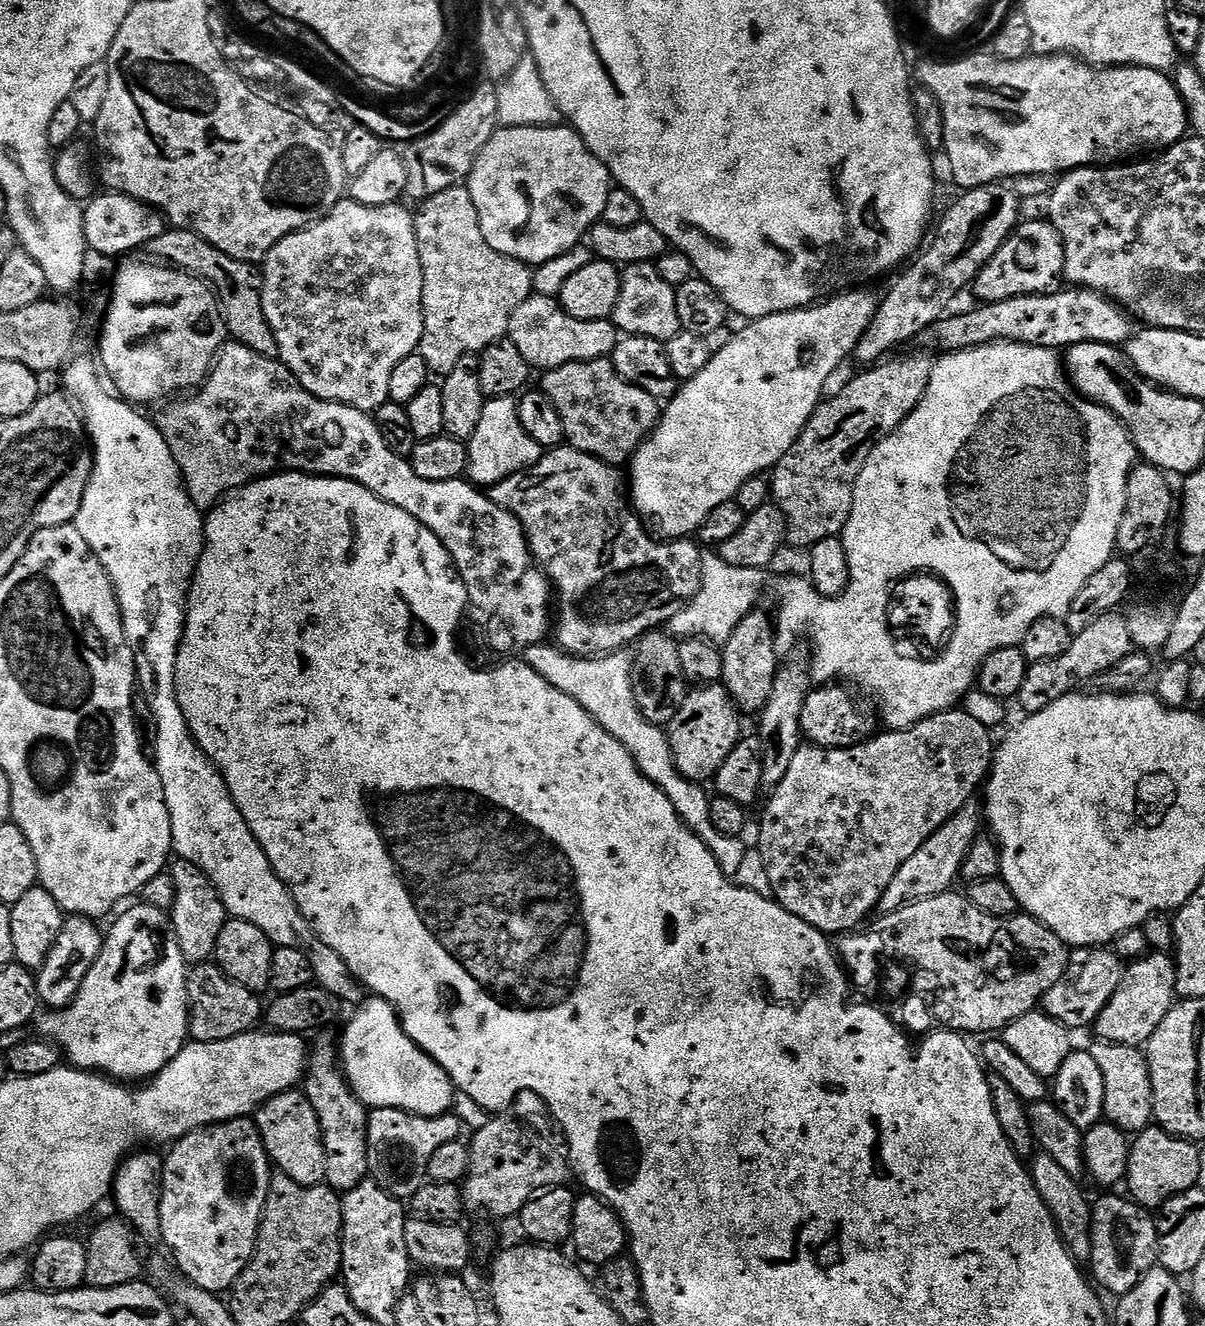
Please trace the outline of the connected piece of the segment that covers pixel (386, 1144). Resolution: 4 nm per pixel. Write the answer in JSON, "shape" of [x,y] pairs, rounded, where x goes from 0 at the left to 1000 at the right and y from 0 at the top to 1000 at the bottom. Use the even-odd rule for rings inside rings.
{"shape":[[[310,836],[305,839],[305,886],[320,900],[333,906],[341,906],[344,900],[355,890],[357,873],[370,861],[383,859],[382,845],[378,840],[367,842],[344,842],[335,839],[333,836]]]}

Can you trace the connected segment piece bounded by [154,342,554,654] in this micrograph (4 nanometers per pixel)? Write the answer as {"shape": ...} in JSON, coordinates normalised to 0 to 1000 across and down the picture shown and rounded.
{"shape":[[[195,258],[187,259],[173,286],[164,295],[155,300],[137,304],[133,309],[128,314],[128,319],[134,330],[138,330],[138,336],[141,336],[144,348],[148,348],[153,368],[163,383],[175,385],[196,369],[202,368],[217,359],[234,356],[255,356],[260,359],[293,362],[304,367],[307,373],[314,373],[317,379],[324,379],[324,382],[330,382],[330,385],[337,385],[337,388],[347,391],[347,394],[350,394],[350,397],[354,397],[354,400],[360,402],[363,409],[370,412],[375,419],[375,428],[388,446],[390,468],[392,465],[402,484],[410,491],[432,493],[436,489],[451,486],[456,482],[456,456],[460,446],[438,414],[438,406],[430,391],[414,383],[388,361],[354,363],[354,360],[347,360],[341,349],[320,336],[311,316],[306,311],[264,301],[246,287],[244,282],[232,271],[217,270],[217,267],[211,267],[211,264],[204,261]]]}

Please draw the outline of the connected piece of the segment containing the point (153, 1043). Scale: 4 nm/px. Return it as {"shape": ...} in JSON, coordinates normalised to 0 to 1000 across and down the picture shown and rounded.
{"shape":[[[113,680],[107,688],[103,688],[93,697],[93,701],[89,701],[85,719],[75,729],[75,735],[68,741],[65,750],[61,753],[60,756],[55,760],[43,762],[40,765],[40,779],[39,784],[46,787],[47,791],[51,794],[52,799],[59,805],[68,805],[71,808],[82,808],[97,816],[122,816],[126,812],[132,810],[138,803],[150,793],[157,784],[156,780],[156,735],[157,731],[154,729],[154,725],[151,716],[146,710],[146,705],[143,703],[143,695],[140,689],[134,686],[128,686],[128,683],[119,680]]]}

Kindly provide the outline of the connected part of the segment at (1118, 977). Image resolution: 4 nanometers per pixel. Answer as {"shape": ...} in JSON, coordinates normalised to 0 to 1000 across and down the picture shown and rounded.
{"shape":[[[919,714],[895,715],[886,722],[886,731],[881,738],[869,748],[865,755],[866,762],[874,766],[887,777],[909,773],[911,765],[924,753],[924,747],[931,741],[934,728],[928,725],[924,717]]]}

